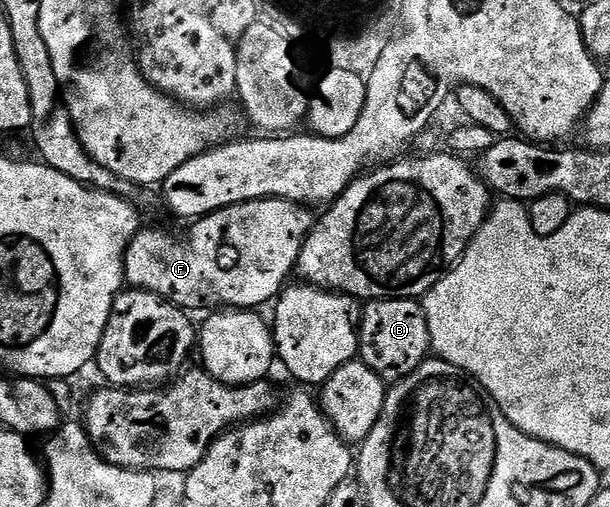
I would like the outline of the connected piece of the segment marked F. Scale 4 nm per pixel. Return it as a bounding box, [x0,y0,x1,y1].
[125,200,317,310]

